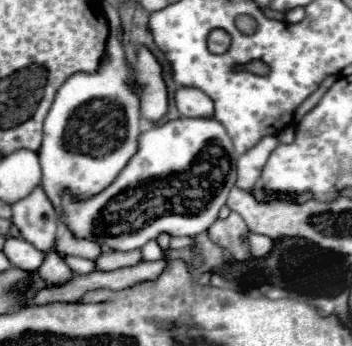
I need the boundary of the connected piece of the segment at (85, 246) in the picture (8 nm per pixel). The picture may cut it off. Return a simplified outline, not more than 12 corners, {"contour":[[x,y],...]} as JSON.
{"contour":[[69,228],[57,238],[57,254],[95,258],[97,242],[77,238]]}

